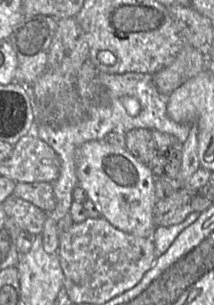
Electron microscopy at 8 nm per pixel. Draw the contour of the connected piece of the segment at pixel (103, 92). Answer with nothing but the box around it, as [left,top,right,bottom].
[33,72,191,221]

